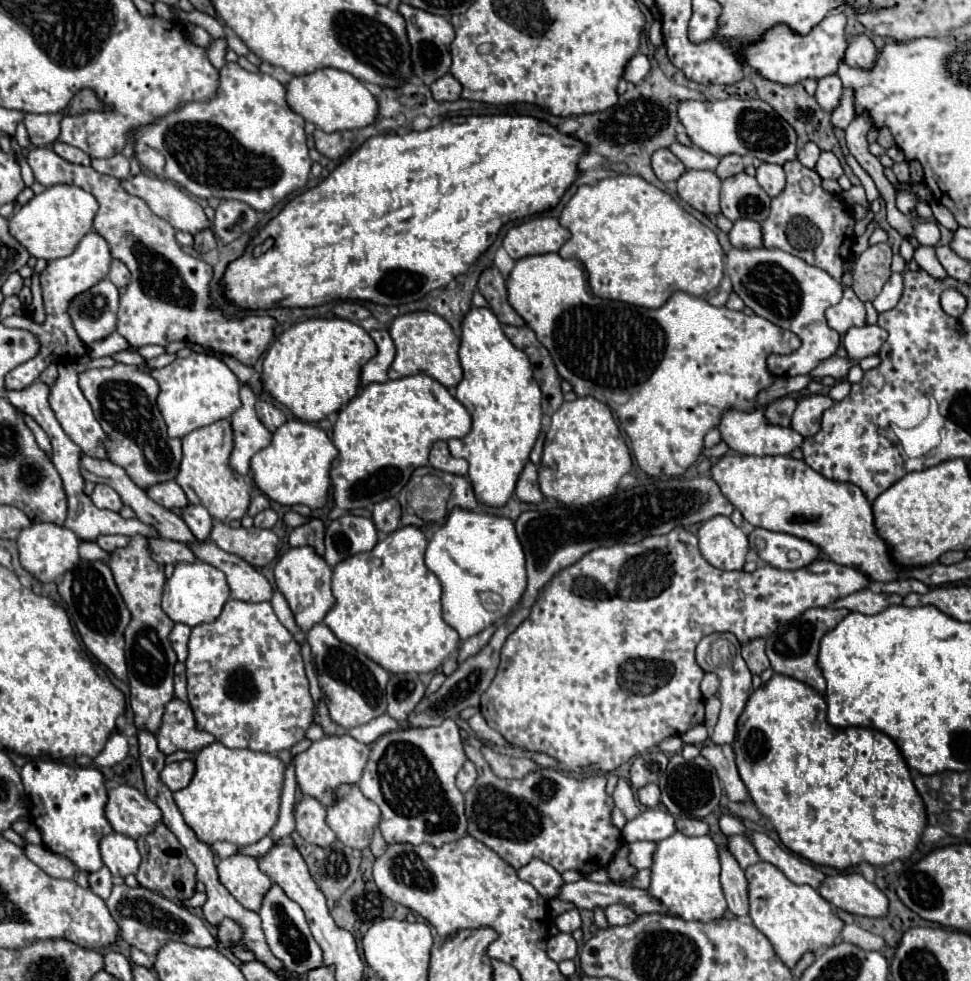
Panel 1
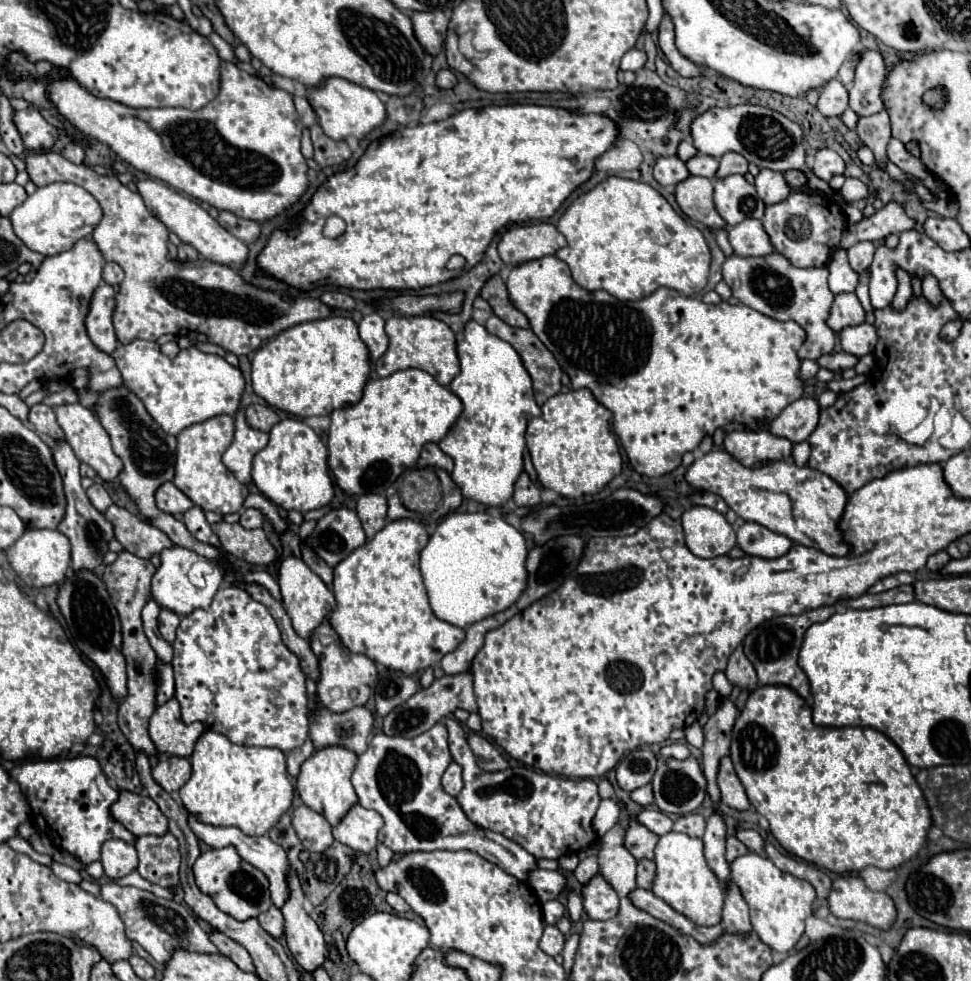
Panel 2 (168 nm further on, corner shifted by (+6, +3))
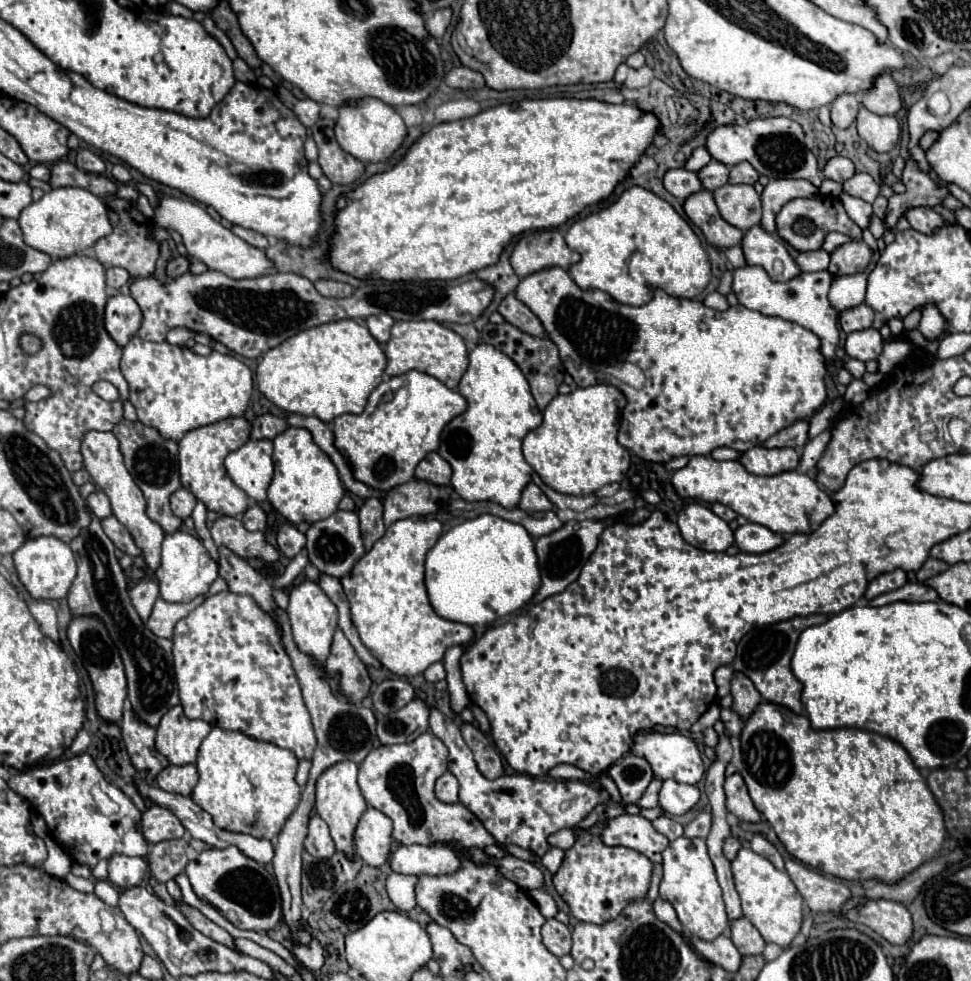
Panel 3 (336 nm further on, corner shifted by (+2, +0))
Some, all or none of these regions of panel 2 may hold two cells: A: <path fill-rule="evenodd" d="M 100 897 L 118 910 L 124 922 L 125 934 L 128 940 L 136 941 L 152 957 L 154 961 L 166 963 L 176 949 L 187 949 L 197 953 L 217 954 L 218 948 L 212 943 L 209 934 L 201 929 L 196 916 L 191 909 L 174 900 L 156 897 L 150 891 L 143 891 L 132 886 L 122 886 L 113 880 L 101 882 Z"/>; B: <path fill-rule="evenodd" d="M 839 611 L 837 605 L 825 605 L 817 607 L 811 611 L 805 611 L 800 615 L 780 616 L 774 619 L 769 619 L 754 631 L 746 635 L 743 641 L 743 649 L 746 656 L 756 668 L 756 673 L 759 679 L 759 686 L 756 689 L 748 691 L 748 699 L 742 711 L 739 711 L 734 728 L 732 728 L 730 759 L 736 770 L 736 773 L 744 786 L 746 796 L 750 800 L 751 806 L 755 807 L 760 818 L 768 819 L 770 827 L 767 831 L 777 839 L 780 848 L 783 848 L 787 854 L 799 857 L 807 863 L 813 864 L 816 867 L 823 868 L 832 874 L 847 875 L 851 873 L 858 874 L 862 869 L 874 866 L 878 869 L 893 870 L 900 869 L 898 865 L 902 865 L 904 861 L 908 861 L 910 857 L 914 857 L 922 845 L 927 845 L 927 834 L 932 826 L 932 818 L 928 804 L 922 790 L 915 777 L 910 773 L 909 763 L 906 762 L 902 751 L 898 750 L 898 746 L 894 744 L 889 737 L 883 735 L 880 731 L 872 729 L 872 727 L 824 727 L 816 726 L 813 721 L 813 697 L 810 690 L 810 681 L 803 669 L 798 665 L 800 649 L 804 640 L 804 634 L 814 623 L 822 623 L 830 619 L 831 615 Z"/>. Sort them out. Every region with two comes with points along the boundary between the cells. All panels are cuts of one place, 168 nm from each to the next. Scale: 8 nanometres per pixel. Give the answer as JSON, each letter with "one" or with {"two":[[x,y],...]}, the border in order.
{"A":"one","B":{"two":[[759,686],[762,684],[785,684],[793,688],[810,706]]}}

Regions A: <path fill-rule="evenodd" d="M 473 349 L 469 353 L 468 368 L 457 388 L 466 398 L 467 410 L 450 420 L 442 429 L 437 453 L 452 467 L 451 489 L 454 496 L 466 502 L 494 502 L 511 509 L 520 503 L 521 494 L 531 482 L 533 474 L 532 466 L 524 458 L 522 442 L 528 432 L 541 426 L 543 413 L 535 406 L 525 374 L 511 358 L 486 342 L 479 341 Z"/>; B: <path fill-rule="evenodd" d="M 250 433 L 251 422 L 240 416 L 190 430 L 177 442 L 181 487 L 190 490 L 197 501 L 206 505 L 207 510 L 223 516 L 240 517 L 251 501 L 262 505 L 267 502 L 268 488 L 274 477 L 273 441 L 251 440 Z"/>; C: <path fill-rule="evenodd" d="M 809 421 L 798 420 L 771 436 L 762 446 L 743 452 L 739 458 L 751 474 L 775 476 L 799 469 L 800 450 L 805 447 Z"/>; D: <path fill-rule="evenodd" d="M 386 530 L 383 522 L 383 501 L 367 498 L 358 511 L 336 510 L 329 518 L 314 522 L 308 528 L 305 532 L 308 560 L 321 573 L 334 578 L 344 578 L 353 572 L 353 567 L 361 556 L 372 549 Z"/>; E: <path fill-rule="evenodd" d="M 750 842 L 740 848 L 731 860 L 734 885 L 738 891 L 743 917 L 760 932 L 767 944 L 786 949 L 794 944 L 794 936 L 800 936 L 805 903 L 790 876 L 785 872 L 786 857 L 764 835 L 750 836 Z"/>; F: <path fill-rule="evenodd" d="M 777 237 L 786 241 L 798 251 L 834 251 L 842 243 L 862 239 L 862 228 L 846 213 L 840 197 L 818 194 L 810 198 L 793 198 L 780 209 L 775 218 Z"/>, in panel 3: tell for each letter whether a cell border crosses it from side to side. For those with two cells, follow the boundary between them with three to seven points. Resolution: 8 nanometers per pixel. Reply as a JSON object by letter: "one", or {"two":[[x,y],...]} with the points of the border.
{"A":"one","B":{"two":[[249,439],[240,447],[234,449],[224,459],[224,467],[227,475],[251,500]]},"C":{"two":[[762,445],[768,448],[789,446],[799,450]]},"D":{"two":[[357,511],[358,527],[365,550]]},"E":{"two":[[747,845],[763,855],[776,867],[784,870]]},"F":{"two":[[851,240],[844,233],[830,231],[822,239],[821,248]]}}

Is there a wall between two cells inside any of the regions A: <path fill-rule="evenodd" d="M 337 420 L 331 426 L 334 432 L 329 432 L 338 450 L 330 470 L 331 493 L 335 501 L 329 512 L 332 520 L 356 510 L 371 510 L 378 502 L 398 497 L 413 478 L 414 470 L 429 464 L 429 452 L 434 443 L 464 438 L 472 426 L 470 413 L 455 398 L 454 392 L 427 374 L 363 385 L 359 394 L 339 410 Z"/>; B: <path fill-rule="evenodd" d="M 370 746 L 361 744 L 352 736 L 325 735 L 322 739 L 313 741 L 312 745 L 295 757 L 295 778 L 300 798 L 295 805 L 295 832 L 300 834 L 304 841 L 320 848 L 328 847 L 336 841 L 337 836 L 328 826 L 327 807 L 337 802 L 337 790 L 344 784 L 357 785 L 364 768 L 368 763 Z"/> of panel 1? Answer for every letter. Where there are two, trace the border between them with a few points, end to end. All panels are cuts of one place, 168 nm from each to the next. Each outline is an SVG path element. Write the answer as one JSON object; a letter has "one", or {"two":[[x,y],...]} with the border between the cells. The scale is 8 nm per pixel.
{"A":"one","B":{"two":[[300,796],[303,794],[309,795],[326,807]]}}

